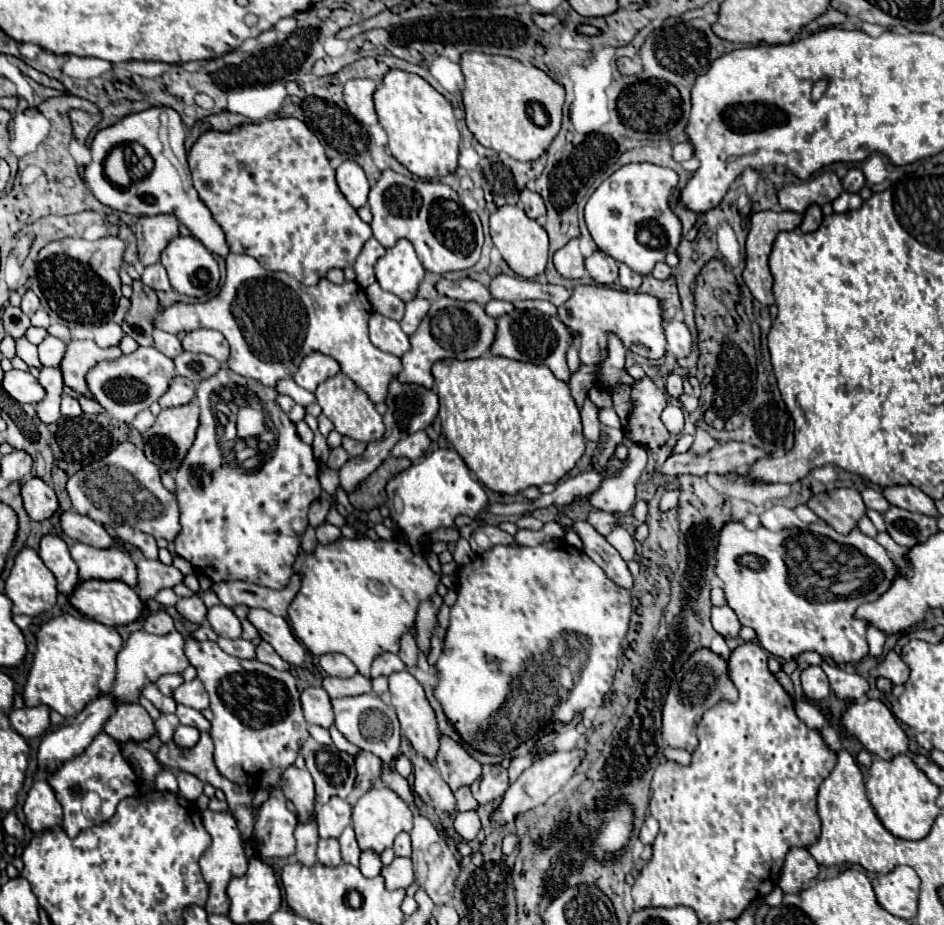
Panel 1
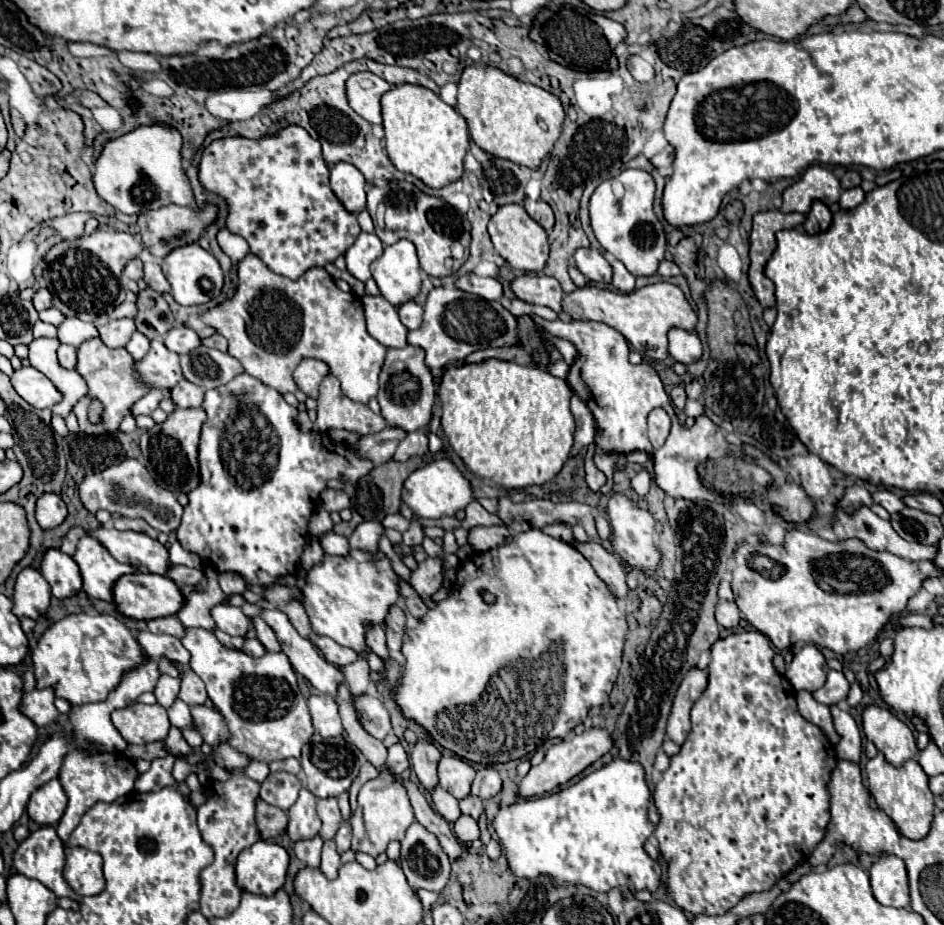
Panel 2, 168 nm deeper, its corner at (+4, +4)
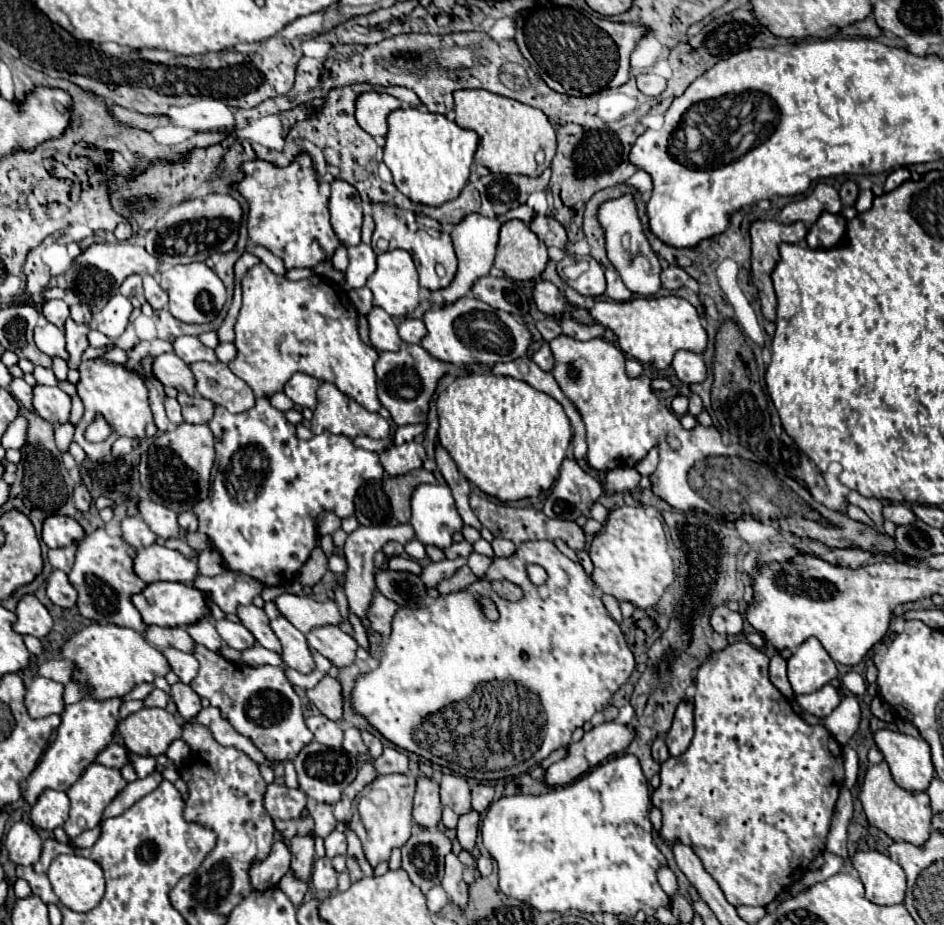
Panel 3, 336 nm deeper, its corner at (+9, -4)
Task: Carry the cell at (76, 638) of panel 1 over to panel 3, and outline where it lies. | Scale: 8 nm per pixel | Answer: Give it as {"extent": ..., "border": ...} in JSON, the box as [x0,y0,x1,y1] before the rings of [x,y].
{"extent":[61,622,169,702],"border":[[[91,622],[71,634],[71,638],[61,646],[61,658],[73,662],[71,678],[79,686],[87,686],[91,696],[101,702],[109,698],[123,698],[135,686],[153,682],[155,676],[165,676],[169,672],[165,656],[155,646],[151,646],[139,632],[117,624]]]}

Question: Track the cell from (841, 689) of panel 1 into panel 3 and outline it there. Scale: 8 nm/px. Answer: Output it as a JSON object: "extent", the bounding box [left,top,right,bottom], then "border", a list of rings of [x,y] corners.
{"extent":[795,684,841,718],"border":[[[825,684],[821,690],[817,690],[813,694],[795,696],[795,700],[805,712],[809,712],[809,714],[813,714],[817,718],[825,718],[839,706],[841,696],[831,684]]]}

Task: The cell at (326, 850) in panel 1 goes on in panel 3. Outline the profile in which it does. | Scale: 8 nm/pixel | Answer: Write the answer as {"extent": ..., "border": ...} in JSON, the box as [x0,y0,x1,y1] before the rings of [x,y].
{"extent":[311,856,337,894],"border":[[[327,856],[315,860],[311,880],[313,880],[315,888],[321,894],[327,894],[327,892],[335,892],[337,890],[337,872],[335,872],[335,868],[333,868],[333,864],[331,864],[331,860]]]}

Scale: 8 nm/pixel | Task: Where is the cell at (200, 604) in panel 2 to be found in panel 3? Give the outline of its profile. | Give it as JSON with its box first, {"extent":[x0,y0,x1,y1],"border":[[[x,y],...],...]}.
{"extent":[185,618,221,652],"border":[[[199,618],[195,624],[185,626],[185,630],[197,644],[203,644],[205,648],[209,648],[213,652],[217,652],[221,648],[221,638],[209,618]]]}

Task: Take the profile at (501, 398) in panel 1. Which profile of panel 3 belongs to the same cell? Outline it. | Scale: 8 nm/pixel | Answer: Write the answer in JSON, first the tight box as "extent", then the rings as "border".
{"extent":[437,374,573,502],"border":[[[469,374],[459,376],[441,390],[437,398],[439,414],[439,442],[449,452],[459,472],[485,494],[501,502],[539,496],[549,490],[559,476],[561,462],[573,438],[569,418],[563,406],[549,394],[535,390],[523,380],[497,374]]]}

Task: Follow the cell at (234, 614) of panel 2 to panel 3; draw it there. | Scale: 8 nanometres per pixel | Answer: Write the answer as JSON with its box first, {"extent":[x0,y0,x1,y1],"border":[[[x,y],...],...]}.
{"extent":[215,620,255,652],"border":[[[217,620],[215,628],[217,628],[217,634],[227,642],[227,646],[231,646],[231,648],[235,648],[239,652],[245,650],[245,648],[251,648],[255,644],[253,634],[245,626],[241,626],[239,622]]]}

